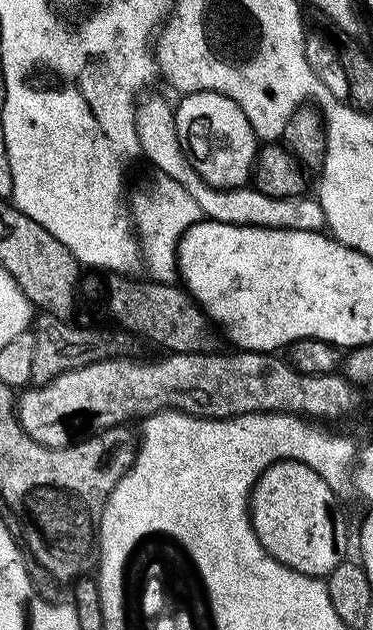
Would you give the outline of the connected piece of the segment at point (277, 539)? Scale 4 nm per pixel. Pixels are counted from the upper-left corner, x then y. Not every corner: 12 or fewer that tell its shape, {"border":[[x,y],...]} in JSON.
{"border":[[274,462],[251,492],[257,540],[326,579],[347,526],[313,468]]}

